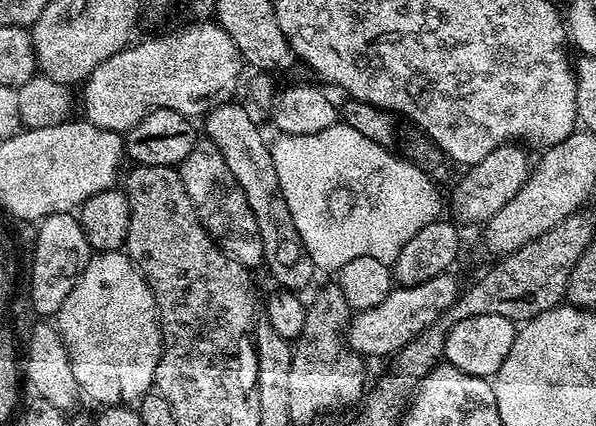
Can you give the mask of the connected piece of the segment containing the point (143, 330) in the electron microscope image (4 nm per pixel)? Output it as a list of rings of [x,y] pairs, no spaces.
[[[125,251],[91,255],[76,286],[72,286],[72,294],[68,294],[68,298],[64,298],[64,306],[60,306],[56,327],[68,350],[72,374],[76,374],[76,382],[87,401],[95,400],[98,406],[130,406],[154,388],[156,366],[162,353],[158,307],[146,279]]]

